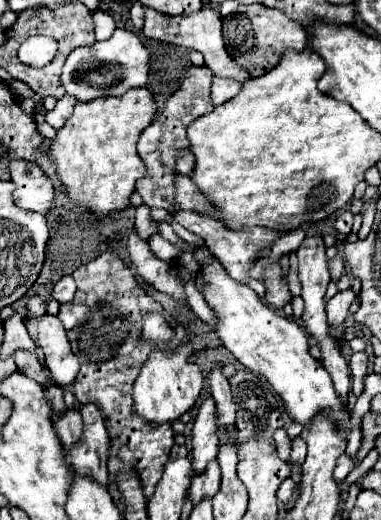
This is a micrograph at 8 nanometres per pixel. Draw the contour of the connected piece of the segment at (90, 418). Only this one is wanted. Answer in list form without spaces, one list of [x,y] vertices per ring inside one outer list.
[[[85,404],[81,406],[81,414],[83,414],[83,434],[79,444],[69,450],[73,470],[109,488],[111,484],[107,472],[109,434],[101,418],[101,410],[95,404]]]

